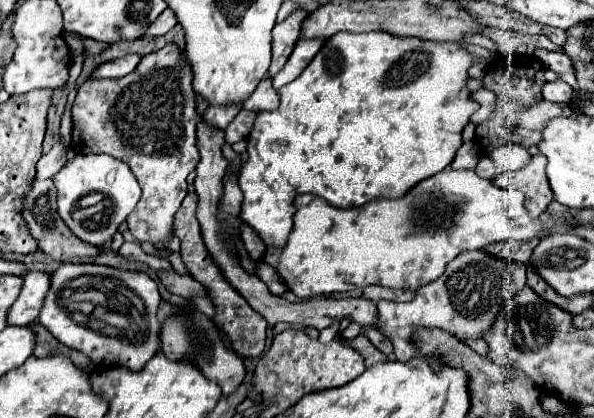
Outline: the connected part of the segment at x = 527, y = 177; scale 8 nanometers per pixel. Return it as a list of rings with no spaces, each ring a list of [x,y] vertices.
[[[538,153],[526,167],[510,173],[506,171],[494,179],[494,185],[508,191],[522,191],[526,195],[524,207],[532,219],[538,219],[554,199],[552,189],[548,185],[548,177],[544,173],[544,165],[544,155]]]

